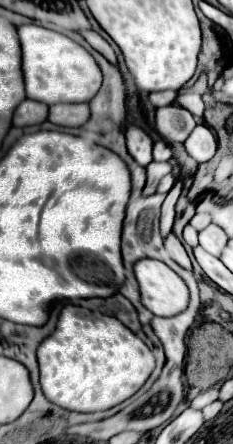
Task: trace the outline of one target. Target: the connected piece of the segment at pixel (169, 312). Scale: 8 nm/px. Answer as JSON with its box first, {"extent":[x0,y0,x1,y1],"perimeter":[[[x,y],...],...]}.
{"extent":[133,259,187,317],"perimeter":[[[141,259],[133,267],[141,303],[157,317],[173,317],[187,307],[187,285],[161,261]]]}

